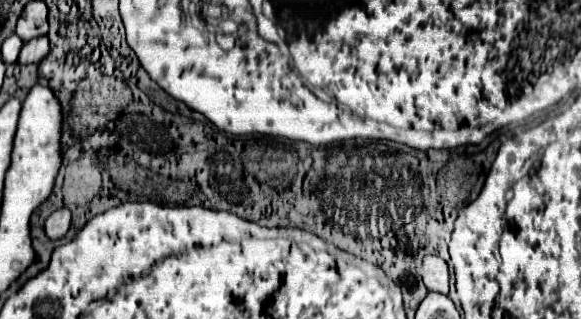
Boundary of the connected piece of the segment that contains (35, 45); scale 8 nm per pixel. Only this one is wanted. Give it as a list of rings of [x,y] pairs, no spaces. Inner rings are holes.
[[[41,37],[41,39],[31,39],[29,43],[23,43],[21,53],[19,53],[19,63],[39,63],[45,55],[49,53],[49,39]]]

